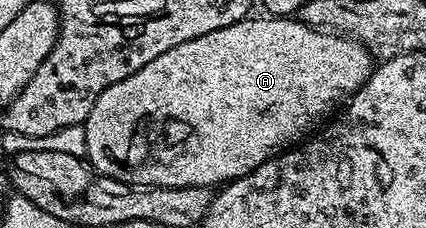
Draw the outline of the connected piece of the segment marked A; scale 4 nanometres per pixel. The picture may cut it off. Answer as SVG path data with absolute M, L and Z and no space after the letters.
M250 16L242 22L227 24L227 28L219 28L215 32L207 32L203 36L195 36L195 40L187 40L189 45L189 66L157 66L161 62L161 56L155 56L151 64L143 64L139 72L119 80L119 84L111 84L95 100L91 112L83 123L86 132L86 150L88 161L94 170L117 178L121 182L127 182L130 186L147 186L147 166L155 166L155 144L157 142L181 142L187 136L191 122L201 122L201 186L217 188L235 178L241 178L249 174L256 166L261 166L269 158L275 158L278 154L296 147L310 133L309 121L312 118L321 118L329 114L337 106L337 98L348 99L356 94L357 89L369 79L375 69L375 59L365 45L356 38L344 34L317 30L313 26L303 24L293 16L264 16L256 18Z

